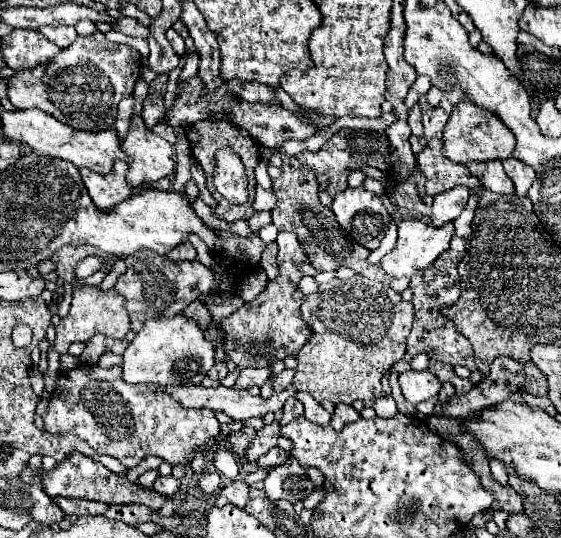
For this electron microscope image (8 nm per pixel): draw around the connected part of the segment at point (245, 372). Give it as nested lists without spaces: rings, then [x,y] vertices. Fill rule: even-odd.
[[[270,365],[264,367],[264,369],[252,369],[252,367],[242,369],[240,377],[234,383],[234,389],[246,389],[246,387],[252,387],[252,385],[262,387],[266,383],[266,379],[270,377],[270,373],[272,373],[272,367]]]

